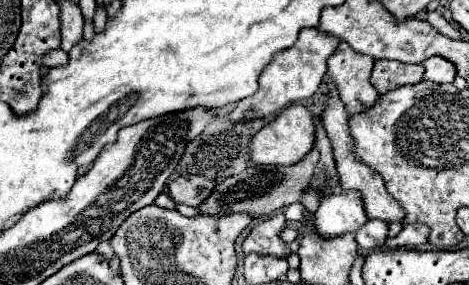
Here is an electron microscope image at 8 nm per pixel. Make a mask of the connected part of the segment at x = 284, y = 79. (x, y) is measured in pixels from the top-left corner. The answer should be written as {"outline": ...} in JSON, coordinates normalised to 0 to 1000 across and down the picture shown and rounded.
{"outline":[[[646,102],[625,165],[591,186],[591,200],[582,200],[574,214],[569,242],[561,242],[561,256],[552,263],[548,326],[505,361],[501,382],[493,389],[493,418],[518,425],[518,418],[591,404],[603,375],[612,375],[629,354],[659,347],[680,312],[680,298],[697,256],[697,207],[706,200],[706,186],[714,186],[723,151],[727,151],[723,137],[680,116],[676,102]]]}

